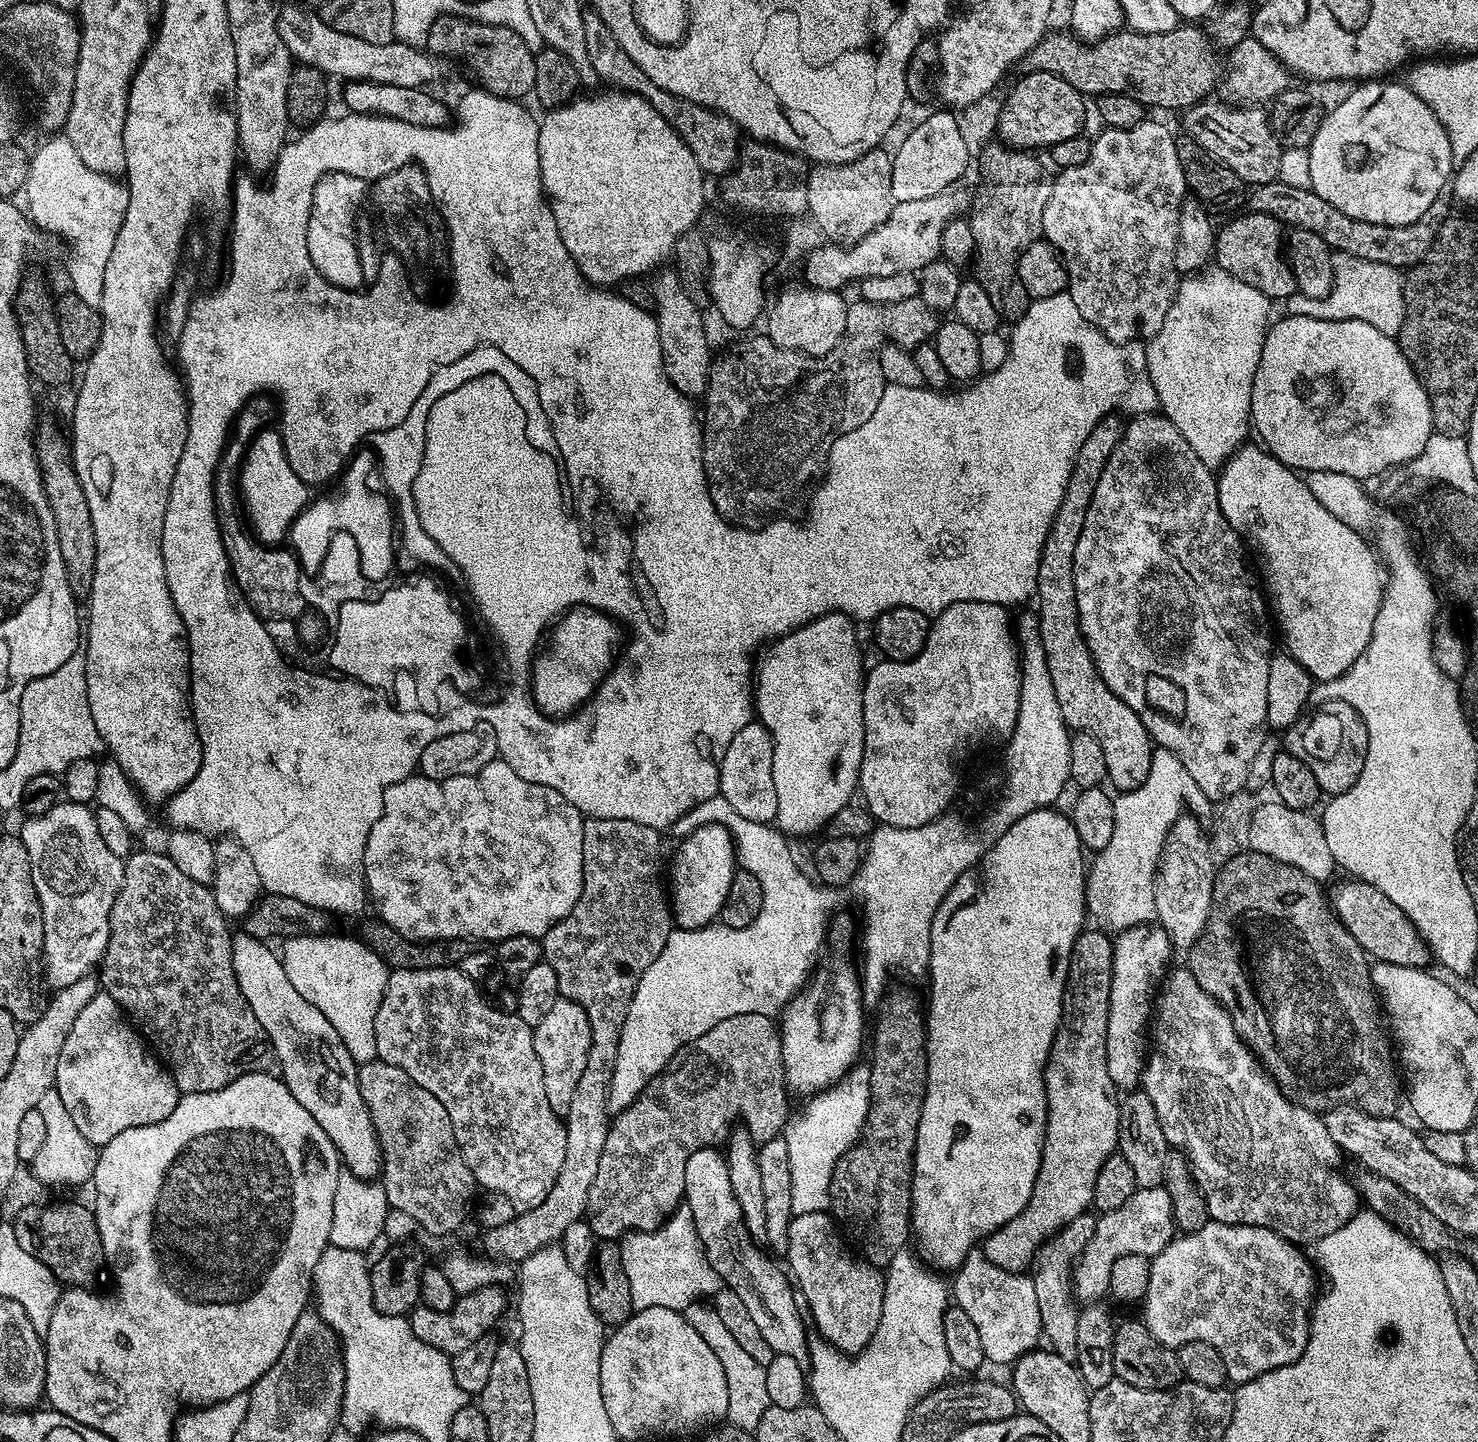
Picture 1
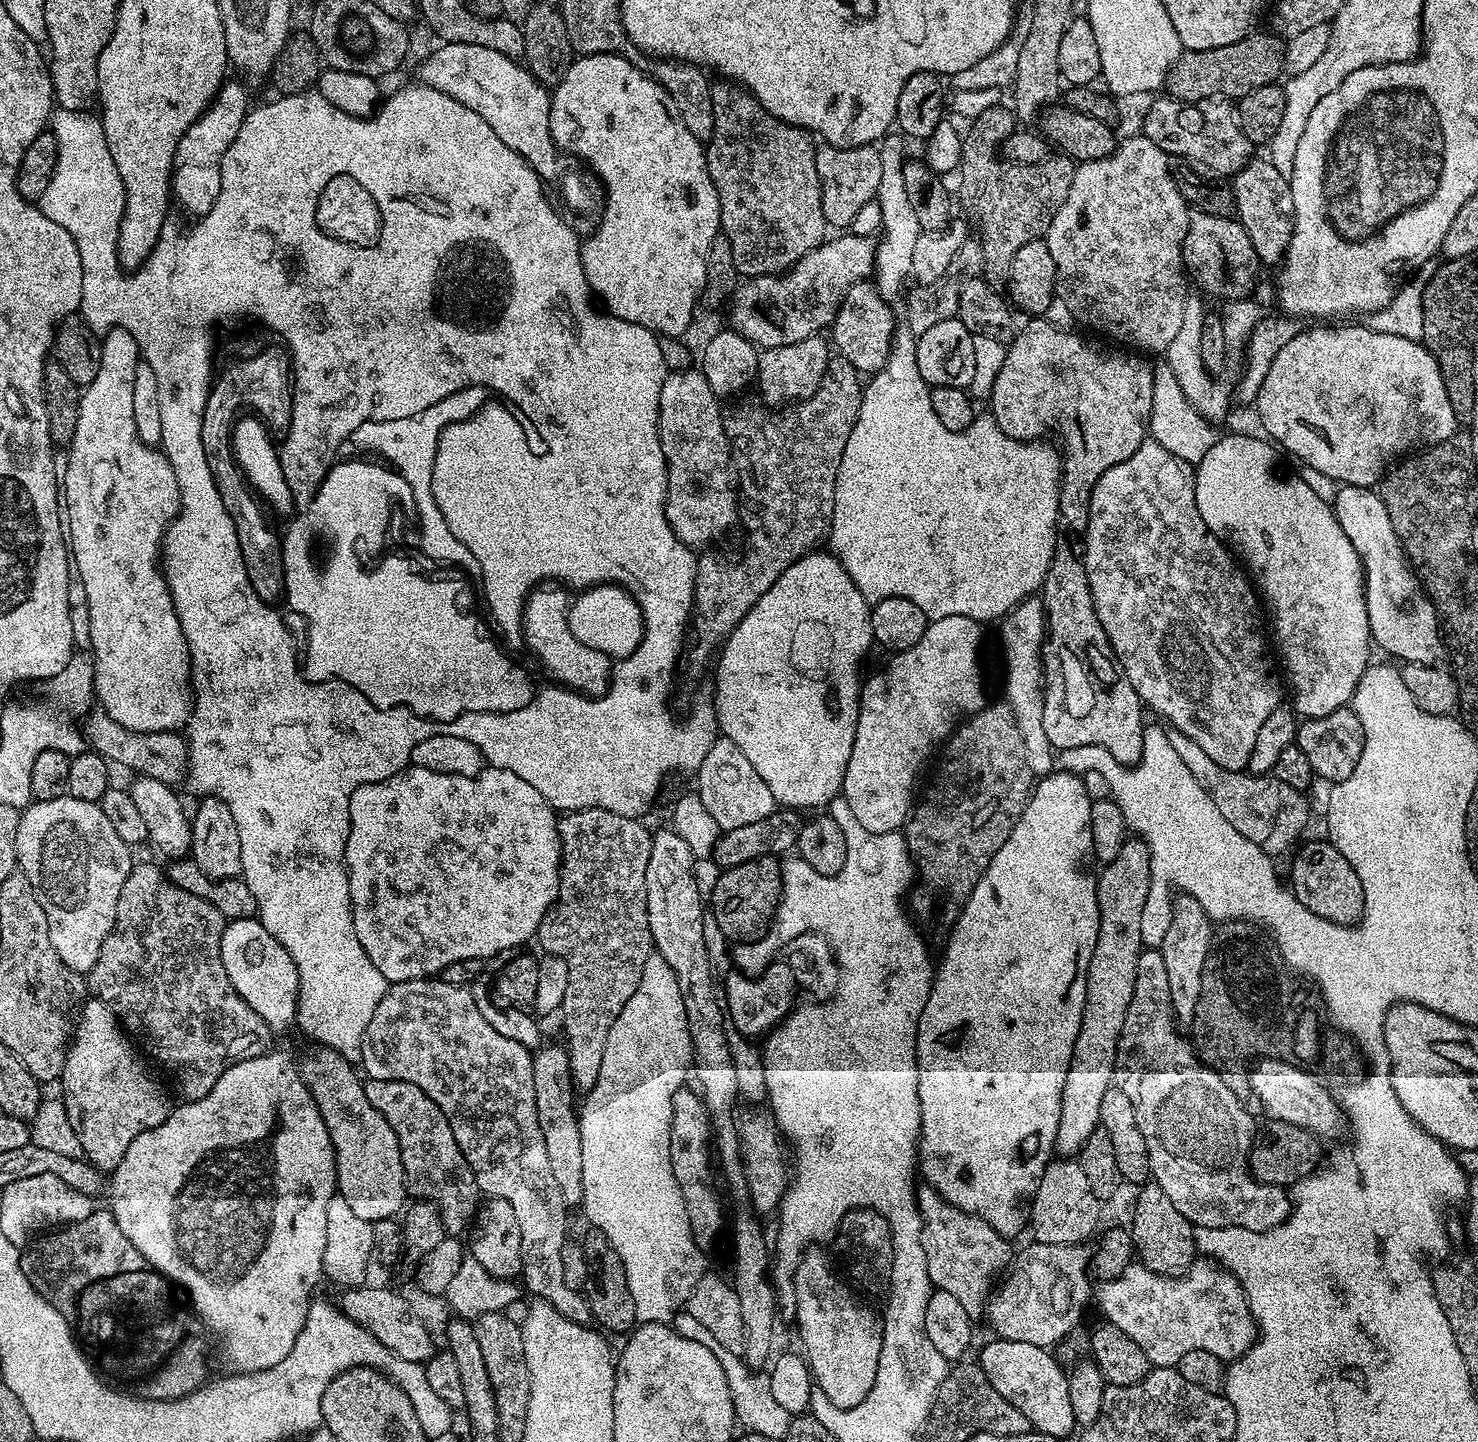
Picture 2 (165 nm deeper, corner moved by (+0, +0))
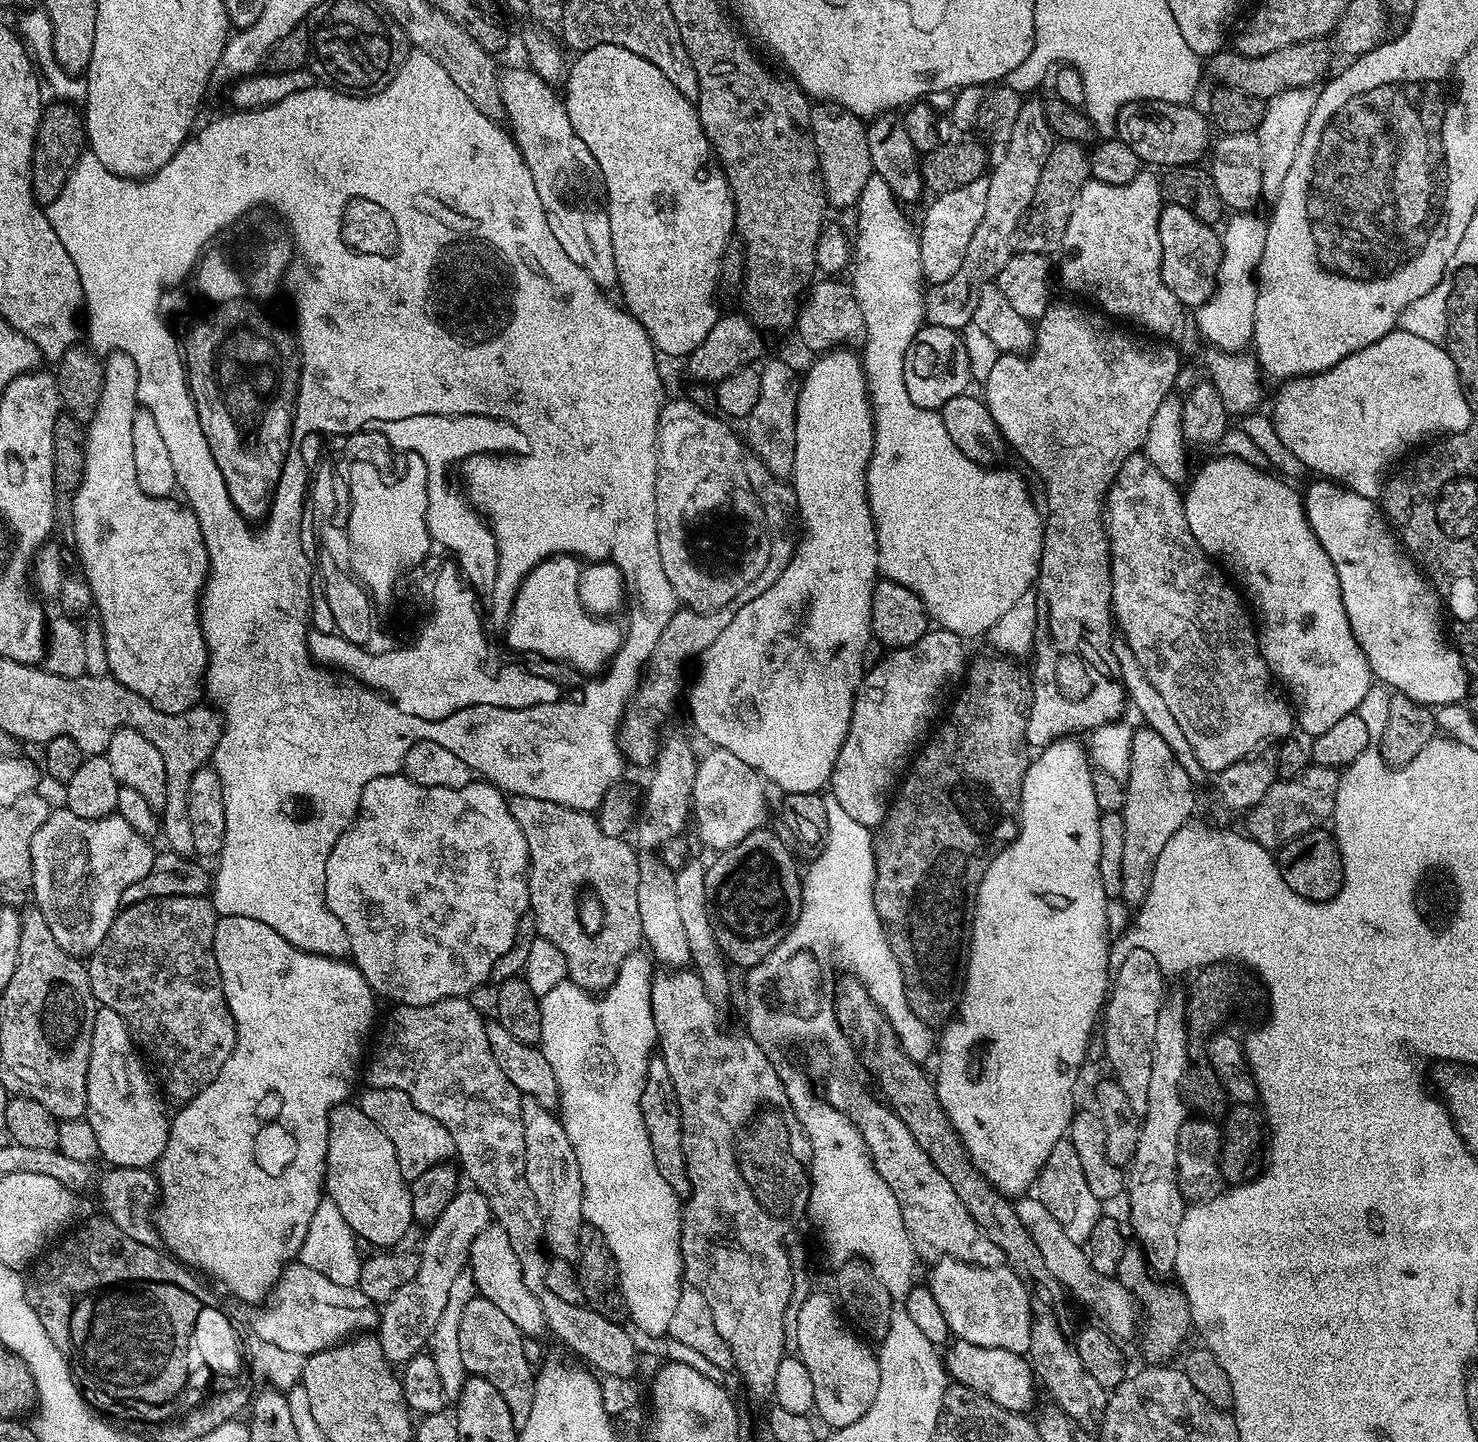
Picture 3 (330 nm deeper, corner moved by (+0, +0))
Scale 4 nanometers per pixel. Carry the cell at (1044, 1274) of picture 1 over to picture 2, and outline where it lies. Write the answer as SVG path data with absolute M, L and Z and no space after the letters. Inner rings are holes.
M1056 1158L1042 1174L1042 1182L1032 1199L1030 1232L1038 1243L1071 1244L1084 1242L1092 1231L1097 1231L1102 1202L1090 1190L1090 1182L1083 1172L1079 1159Z

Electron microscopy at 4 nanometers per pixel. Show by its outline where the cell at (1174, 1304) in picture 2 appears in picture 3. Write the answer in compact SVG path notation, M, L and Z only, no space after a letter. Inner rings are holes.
M1026 1194L1015 1201L1016 1213L1022 1224L1028 1226L1028 1232L1033 1238L1035 1246L1041 1251L1051 1276L1061 1284L1065 1291L1070 1290L1080 1303L1088 1308L1093 1308L1100 1315L1099 1323L1113 1337L1128 1336L1135 1328L1137 1331L1136 1306L1138 1310L1138 1304L1132 1293L1124 1289L1117 1279L1098 1274L1098 1270L1094 1270L1094 1266L1090 1266L1085 1247L1067 1237L1062 1226L1055 1221L1054 1214L1050 1213L1038 1196L1030 1197L1031 1195Z

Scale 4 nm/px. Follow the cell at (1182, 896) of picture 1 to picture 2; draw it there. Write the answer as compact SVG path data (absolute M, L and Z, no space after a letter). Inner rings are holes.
M1177 895L1172 902L1172 917L1168 923L1166 938L1162 938L1158 950L1166 966L1168 1001L1172 1004L1173 1016L1181 1025L1191 1025L1194 1018L1198 994L1202 994L1202 970L1206 966L1206 954L1212 945L1213 935L1213 921L1209 920L1200 903L1190 895Z

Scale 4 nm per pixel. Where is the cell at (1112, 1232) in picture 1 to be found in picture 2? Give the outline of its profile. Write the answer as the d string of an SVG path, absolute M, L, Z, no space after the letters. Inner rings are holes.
M1033 1241L1029 1244L1013 1255L1001 1286L999 1283L989 1296L986 1320L999 1339L1050 1348L1079 1324L1088 1302L1091 1303L1094 1294L1088 1271L1091 1251L1087 1245L1076 1242L1064 1245Z

